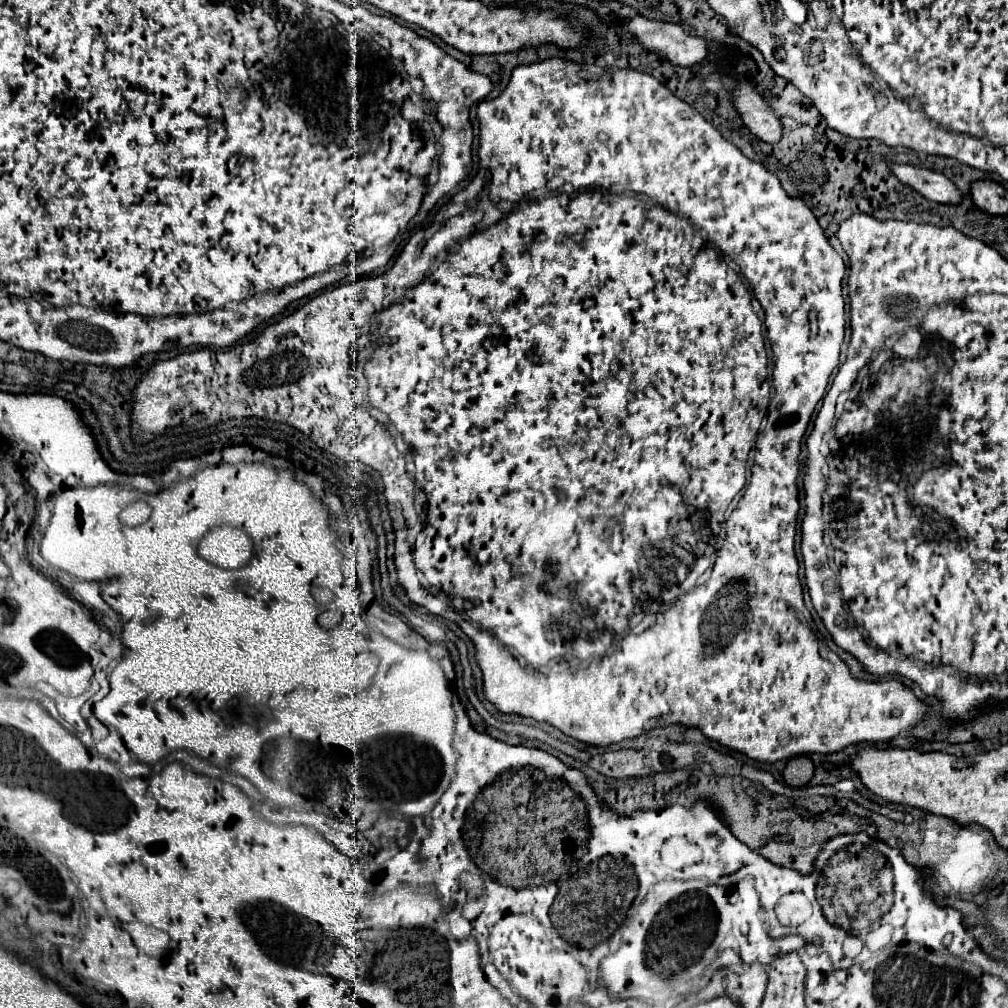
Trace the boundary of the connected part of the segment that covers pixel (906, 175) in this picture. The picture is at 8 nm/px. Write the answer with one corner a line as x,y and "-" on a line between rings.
892,163
890,169
898,175
898,179
912,189
916,189
920,195
924,195
930,201
936,203
952,203
958,205
962,203
962,193
958,187
942,173
924,169
924,167
914,167
914,165
896,165

